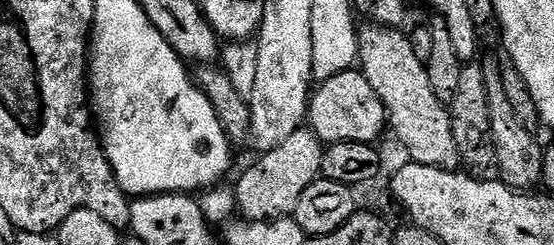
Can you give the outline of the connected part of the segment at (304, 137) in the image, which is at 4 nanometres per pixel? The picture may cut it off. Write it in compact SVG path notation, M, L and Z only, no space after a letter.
M303 128L292 132L288 140L284 140L276 148L265 151L261 155L262 162L254 162L242 174L236 190L236 210L243 219L252 222L269 222L293 215L300 196L304 196L304 188L318 181L322 173L322 151L324 143L313 130Z

